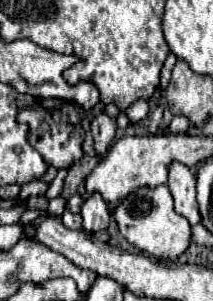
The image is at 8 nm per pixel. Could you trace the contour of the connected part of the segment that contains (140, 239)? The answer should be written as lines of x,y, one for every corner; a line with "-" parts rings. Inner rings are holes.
157,185
157,187
141,187
135,193
127,195
125,199
119,201
113,213
121,235
135,245
137,249
159,257
159,259
169,259
175,261
191,241
191,225
185,217
177,215
173,211
173,201
167,191
167,185

